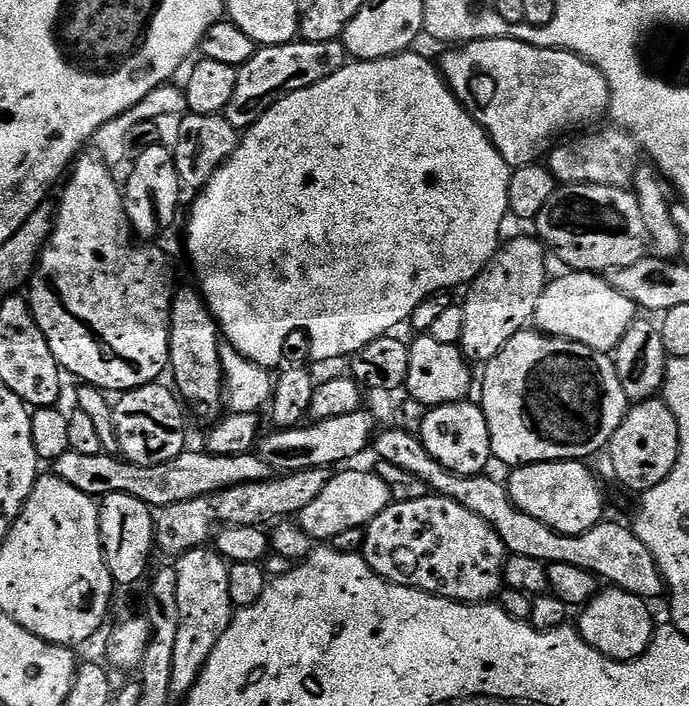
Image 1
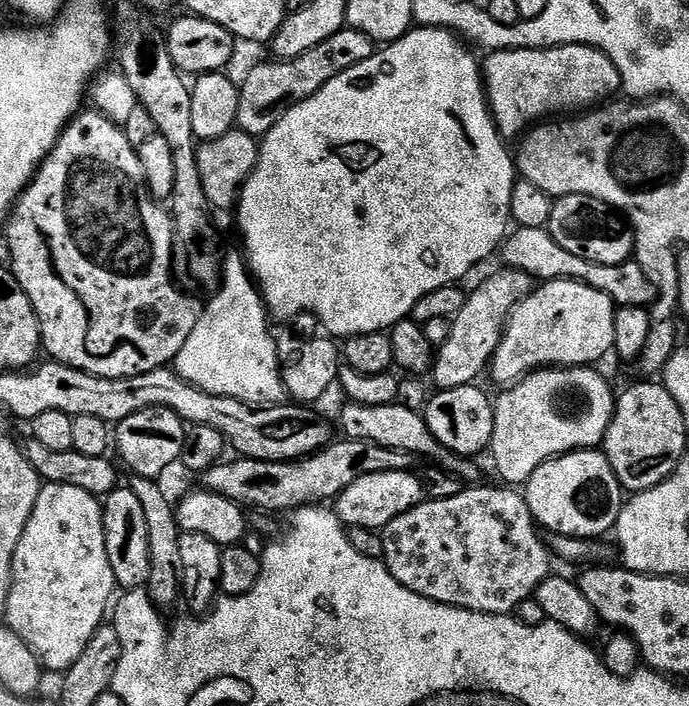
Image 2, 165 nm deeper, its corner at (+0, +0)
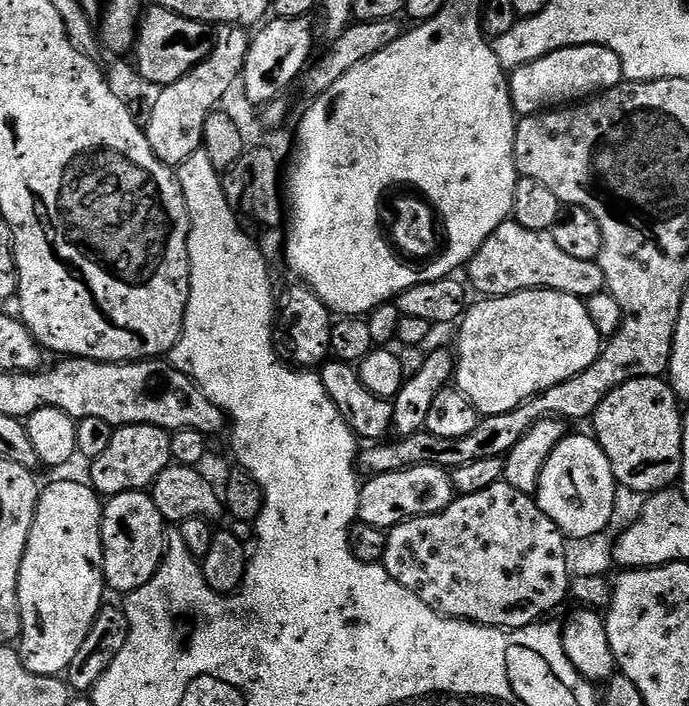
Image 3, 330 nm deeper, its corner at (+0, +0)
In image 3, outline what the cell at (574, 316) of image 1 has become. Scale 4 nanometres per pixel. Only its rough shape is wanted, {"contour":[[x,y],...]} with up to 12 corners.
{"contour":[[577,296],[480,298],[454,384],[481,417],[582,374],[602,337]]}

